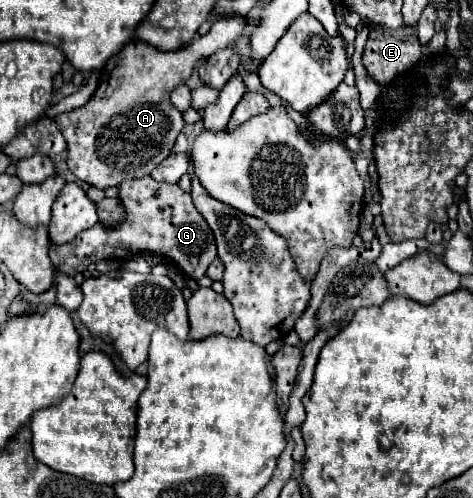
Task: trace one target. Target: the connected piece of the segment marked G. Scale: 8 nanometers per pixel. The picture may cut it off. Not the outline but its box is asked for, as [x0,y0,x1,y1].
[50,176,216,278]

